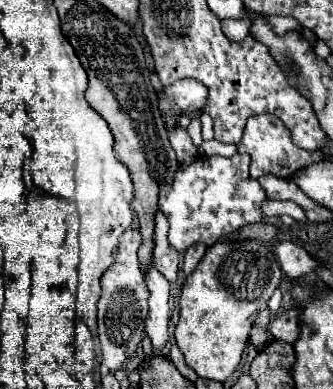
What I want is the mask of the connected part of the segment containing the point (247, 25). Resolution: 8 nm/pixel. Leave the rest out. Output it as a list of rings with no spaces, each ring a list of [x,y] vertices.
[[[229,18],[229,20],[221,20],[221,28],[225,32],[227,38],[231,40],[243,40],[245,36],[249,36],[249,30],[251,30],[251,22],[245,20],[245,18]]]

